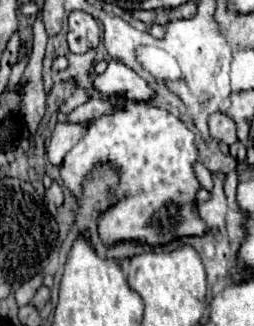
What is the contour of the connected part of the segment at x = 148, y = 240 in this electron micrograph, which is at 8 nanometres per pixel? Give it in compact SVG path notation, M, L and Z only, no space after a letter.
M112 94L108 98L114 112L104 114L92 120L86 128L82 140L66 154L64 162L60 164L60 178L64 186L72 192L76 200L82 198L82 186L86 176L98 166L114 166L118 172L118 184L110 190L108 200L112 200L110 208L104 212L98 224L100 242L106 248L112 248L118 242L138 242L148 246L166 246L172 240L180 240L186 236L204 236L208 226L196 212L196 192L202 188L196 174L194 164L198 162L198 146L194 132L172 112L152 106L148 102L136 102L126 98L124 94Z

